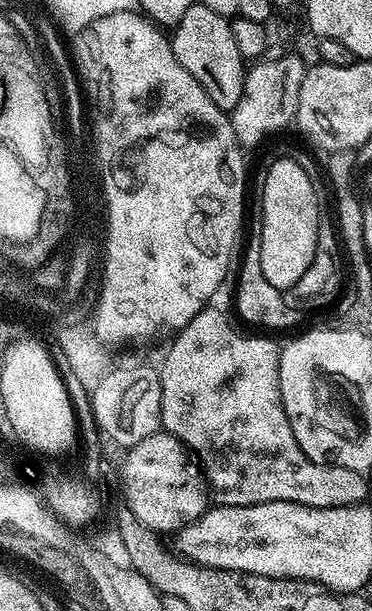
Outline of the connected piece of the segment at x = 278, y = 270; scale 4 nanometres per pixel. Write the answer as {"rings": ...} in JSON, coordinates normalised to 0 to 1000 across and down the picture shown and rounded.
{"rings":[[[742,259],[710,288],[710,309],[699,314],[699,434],[704,448],[715,448],[715,462],[726,468],[774,473],[823,445],[823,439],[844,429],[849,398],[855,396],[858,354],[866,329],[847,318],[836,291],[782,260]]]}

